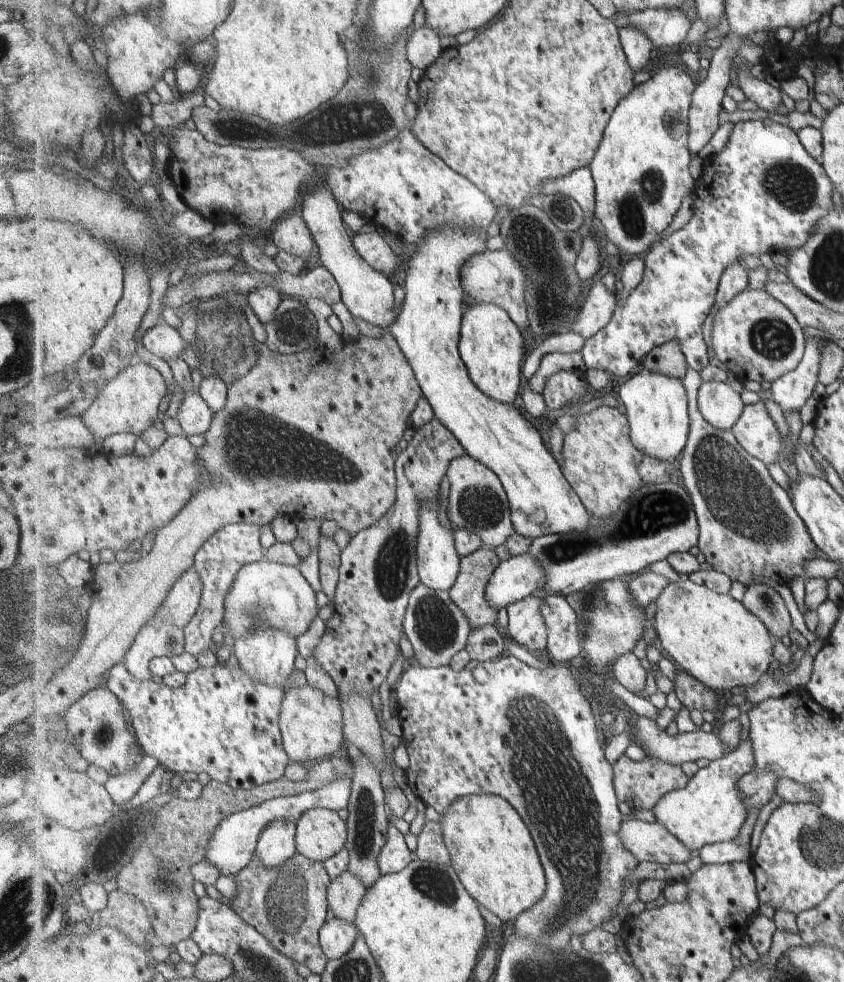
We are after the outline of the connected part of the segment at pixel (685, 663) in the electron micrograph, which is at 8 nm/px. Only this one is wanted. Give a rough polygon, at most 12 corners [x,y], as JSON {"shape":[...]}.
{"shape":[[688,578],[656,603],[679,669],[709,688],[759,682],[773,636],[743,601]]}

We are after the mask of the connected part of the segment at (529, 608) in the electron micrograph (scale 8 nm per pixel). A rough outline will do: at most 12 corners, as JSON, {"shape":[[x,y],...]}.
{"shape":[[543,595],[509,605],[507,635],[529,652],[548,648]]}

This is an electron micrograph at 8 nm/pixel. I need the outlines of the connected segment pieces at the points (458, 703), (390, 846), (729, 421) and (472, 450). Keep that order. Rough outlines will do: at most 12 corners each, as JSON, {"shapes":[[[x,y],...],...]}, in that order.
{"shapes":[[[568,664],[406,666],[407,785],[528,823],[553,950],[611,920],[640,863]],[[392,822],[377,860],[382,875],[413,861],[405,836]],[[731,384],[700,386],[701,414],[730,431],[744,413],[745,399]],[[429,231],[390,328],[436,418],[503,483],[516,531],[594,517],[539,430],[460,353],[464,262],[485,233]]]}

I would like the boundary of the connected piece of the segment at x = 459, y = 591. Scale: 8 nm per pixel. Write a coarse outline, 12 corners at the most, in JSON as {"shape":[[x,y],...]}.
{"shape":[[488,547],[462,558],[450,595],[473,629],[497,625],[486,586],[499,565]]}

